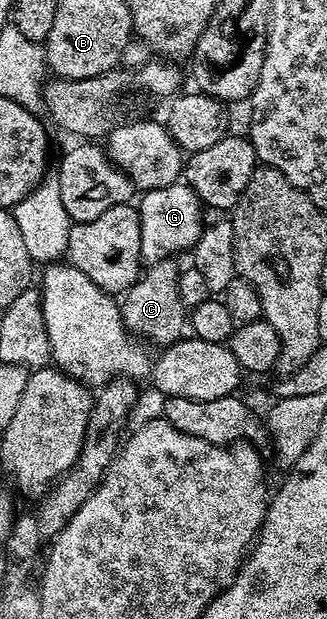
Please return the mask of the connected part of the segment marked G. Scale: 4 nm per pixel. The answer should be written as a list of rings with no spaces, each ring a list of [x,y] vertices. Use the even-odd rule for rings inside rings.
[[[180,182],[167,186],[165,190],[142,193],[143,201],[137,204],[141,222],[141,254],[143,264],[150,266],[162,260],[178,257],[178,252],[194,249],[205,229],[204,209],[195,198],[195,193]],[[203,211],[203,212],[202,212]]]

